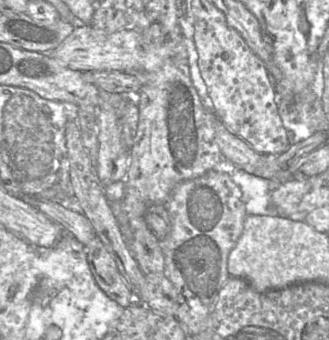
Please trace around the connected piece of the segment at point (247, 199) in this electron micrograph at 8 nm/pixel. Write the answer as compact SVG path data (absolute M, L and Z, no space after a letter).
M223 157L215 170L227 173L242 192L247 216L278 215L270 202L271 191L278 185L269 179L252 175Z

